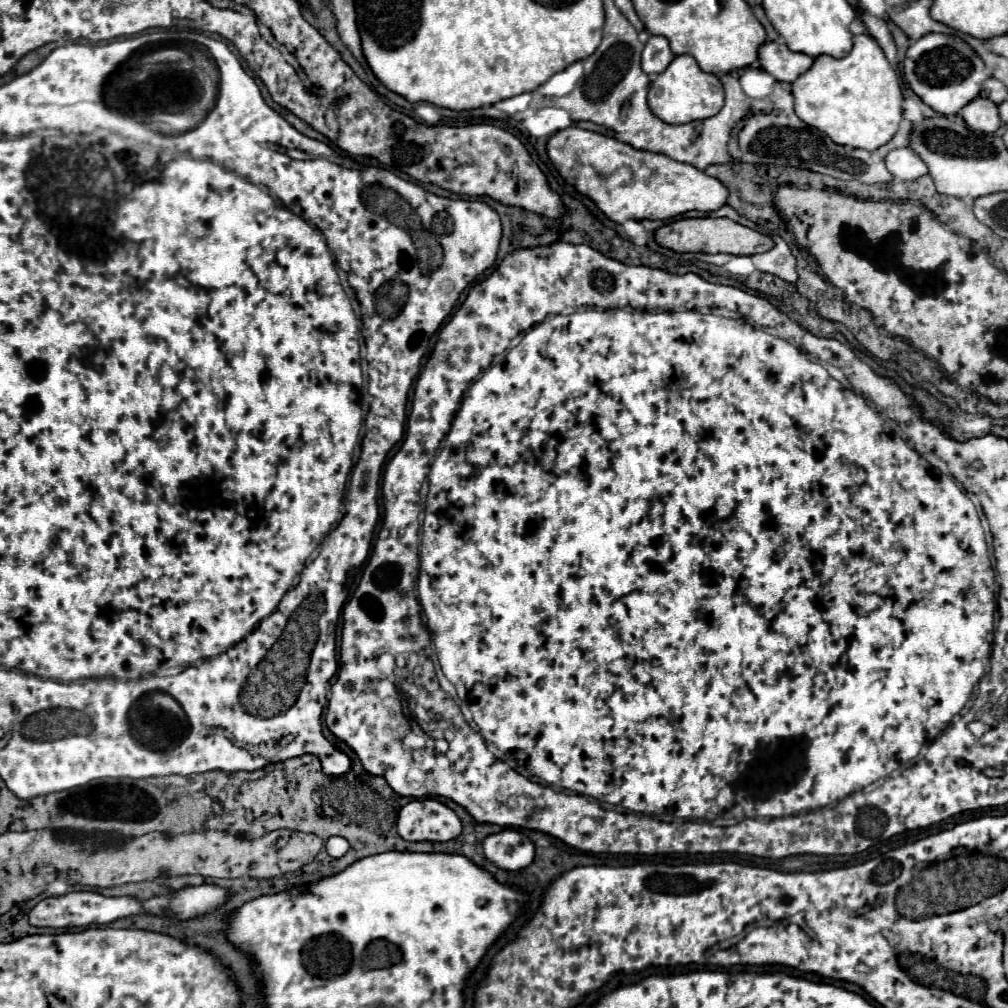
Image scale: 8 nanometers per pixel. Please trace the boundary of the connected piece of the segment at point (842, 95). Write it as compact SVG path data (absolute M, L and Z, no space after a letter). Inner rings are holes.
M853 36L853 50L845 58L817 56L813 66L791 84L795 114L827 134L835 144L877 150L887 144L901 122L903 94L897 72L871 36Z

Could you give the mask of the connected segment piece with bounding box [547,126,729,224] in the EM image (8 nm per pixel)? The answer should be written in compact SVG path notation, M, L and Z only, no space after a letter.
M577 126L555 132L547 142L547 156L559 176L575 186L613 222L625 220L669 220L679 214L699 210L719 210L727 200L727 188L691 164L675 162L665 154L653 154L623 144L599 132L587 132Z

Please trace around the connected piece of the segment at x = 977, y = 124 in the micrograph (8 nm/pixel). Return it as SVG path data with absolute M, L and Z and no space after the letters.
M977 96L967 106L963 106L959 116L965 120L965 124L971 130L977 130L977 132L993 134L1001 126L1001 120L997 114L997 104L993 104L987 98L981 98L981 96Z

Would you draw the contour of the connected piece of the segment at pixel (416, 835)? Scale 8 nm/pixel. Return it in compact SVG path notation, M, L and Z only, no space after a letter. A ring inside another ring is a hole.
M433 798L411 800L397 818L397 832L403 840L413 842L447 842L461 834L457 814Z

